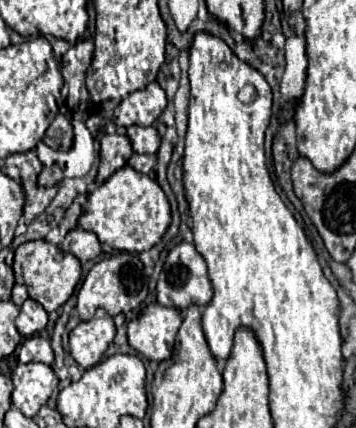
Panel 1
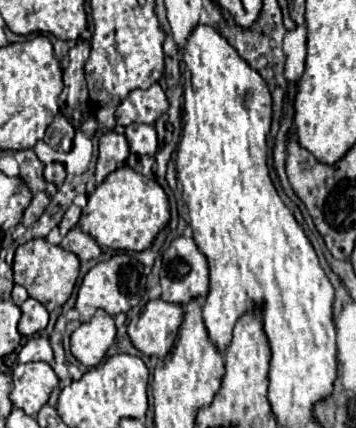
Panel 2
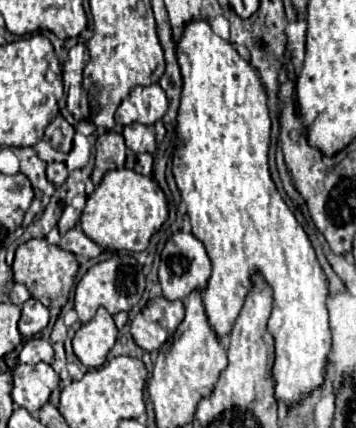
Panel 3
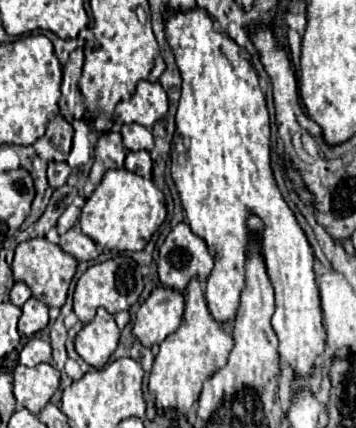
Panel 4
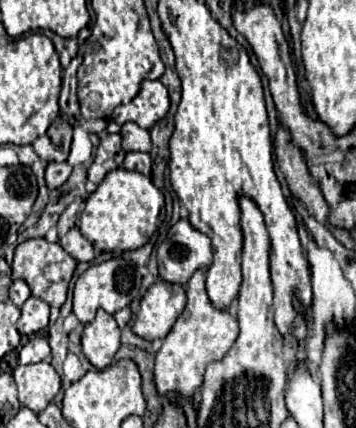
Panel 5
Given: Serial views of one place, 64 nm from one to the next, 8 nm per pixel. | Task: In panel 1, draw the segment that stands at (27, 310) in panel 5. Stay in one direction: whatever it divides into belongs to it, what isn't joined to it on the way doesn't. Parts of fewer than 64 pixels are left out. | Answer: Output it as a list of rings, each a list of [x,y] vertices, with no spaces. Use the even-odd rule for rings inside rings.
[[[26,300],[20,306],[20,316],[16,318],[16,328],[22,336],[32,336],[34,332],[44,330],[48,324],[46,310],[36,300]]]

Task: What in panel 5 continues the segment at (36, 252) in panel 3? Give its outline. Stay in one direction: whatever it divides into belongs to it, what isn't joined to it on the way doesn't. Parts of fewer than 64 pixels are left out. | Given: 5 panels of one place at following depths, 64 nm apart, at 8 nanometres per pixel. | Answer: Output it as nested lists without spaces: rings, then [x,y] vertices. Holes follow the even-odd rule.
[[[32,238],[16,246],[16,254],[12,262],[12,278],[24,280],[30,286],[32,296],[44,300],[52,308],[60,308],[66,300],[66,292],[74,268],[76,268],[76,260],[68,252],[64,252],[60,244],[50,244],[44,238]]]

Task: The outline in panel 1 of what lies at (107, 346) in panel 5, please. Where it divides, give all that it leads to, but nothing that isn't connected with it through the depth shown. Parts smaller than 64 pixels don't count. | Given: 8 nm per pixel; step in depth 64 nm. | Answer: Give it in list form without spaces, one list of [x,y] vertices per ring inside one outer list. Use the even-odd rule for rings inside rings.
[[[98,310],[90,320],[80,322],[70,332],[70,354],[82,368],[92,368],[102,354],[106,352],[108,344],[114,340],[116,328],[112,316],[104,310]]]

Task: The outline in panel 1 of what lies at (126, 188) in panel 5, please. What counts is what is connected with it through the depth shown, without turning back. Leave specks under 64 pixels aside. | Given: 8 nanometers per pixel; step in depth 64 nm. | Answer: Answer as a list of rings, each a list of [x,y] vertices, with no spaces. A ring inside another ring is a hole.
[[[132,166],[116,170],[100,188],[88,194],[80,226],[94,232],[102,244],[122,252],[144,252],[158,244],[172,222],[170,204],[156,180],[136,172]]]

